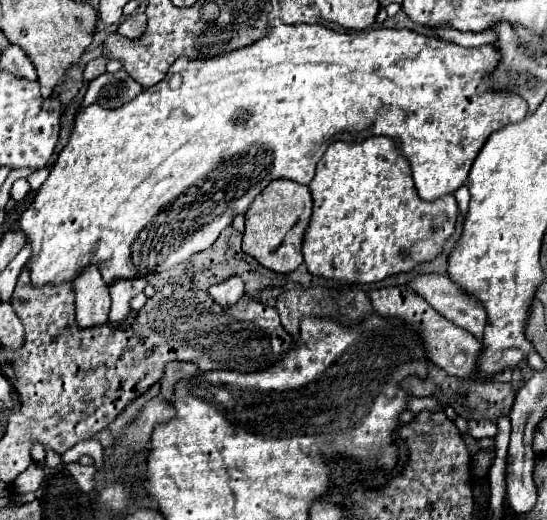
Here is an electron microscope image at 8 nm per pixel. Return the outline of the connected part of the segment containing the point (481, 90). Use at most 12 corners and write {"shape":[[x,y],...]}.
{"shape":[[274,26],[76,118],[34,286],[210,248],[332,142],[422,200],[528,114],[494,44]]}

